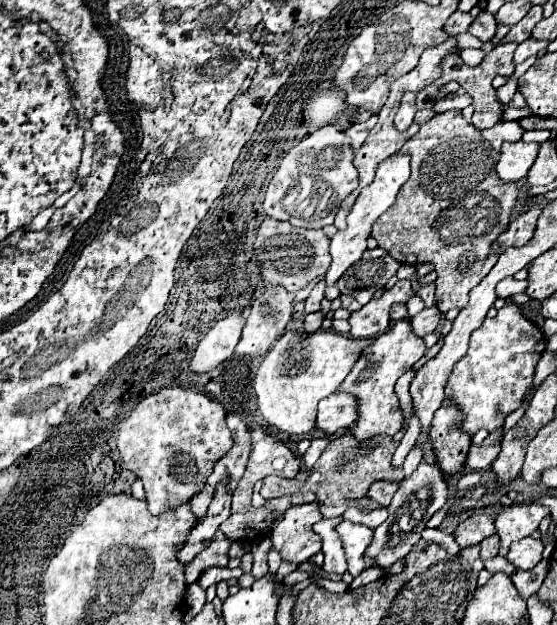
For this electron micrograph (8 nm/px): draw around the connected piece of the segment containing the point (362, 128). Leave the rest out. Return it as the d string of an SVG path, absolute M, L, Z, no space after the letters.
M372 116L370 120L366 120L366 122L354 122L344 134L352 140L352 150L358 150L362 144L364 144L364 140L368 138L368 132L376 126L376 122L378 122L378 116Z

